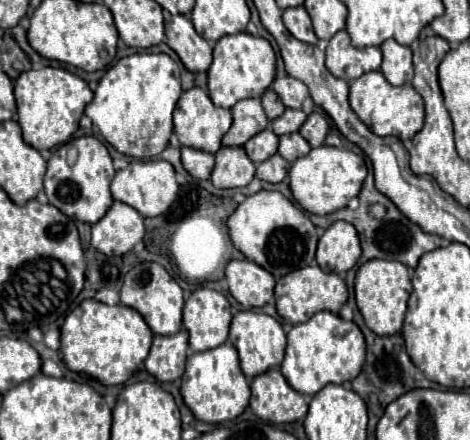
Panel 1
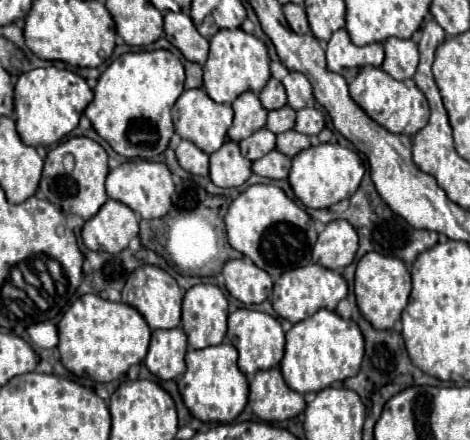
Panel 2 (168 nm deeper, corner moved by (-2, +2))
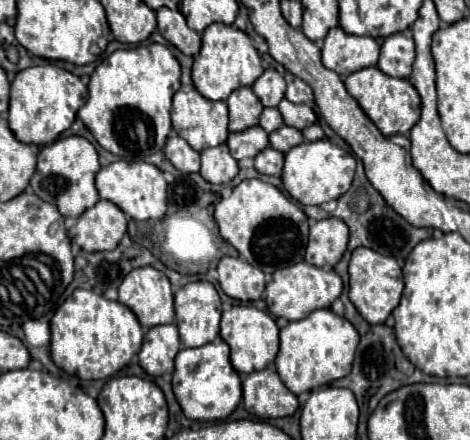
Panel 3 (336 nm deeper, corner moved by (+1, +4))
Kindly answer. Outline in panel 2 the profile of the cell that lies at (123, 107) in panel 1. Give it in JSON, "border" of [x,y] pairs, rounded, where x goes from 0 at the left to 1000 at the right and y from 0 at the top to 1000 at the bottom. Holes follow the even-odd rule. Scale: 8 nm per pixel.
{"border":[[[353,111],[277,116],[238,139],[213,170],[200,198],[200,225],[179,261],[247,348],[272,361],[328,361],[357,334],[370,302],[366,243],[387,207],[391,150],[370,120]]]}

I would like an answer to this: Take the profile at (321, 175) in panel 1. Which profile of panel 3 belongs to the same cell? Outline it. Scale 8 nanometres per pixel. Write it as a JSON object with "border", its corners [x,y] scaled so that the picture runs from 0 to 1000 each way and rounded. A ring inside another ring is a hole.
{"border":[[[696,316],[645,320],[606,348],[602,370],[602,420],[611,439],[645,466],[683,466],[704,452],[721,452],[751,411],[755,361],[726,334]]]}

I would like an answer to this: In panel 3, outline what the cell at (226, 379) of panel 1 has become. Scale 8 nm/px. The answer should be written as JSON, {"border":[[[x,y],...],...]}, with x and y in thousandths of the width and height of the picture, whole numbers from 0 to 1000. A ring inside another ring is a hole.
{"border":[[[470,770],[415,793],[385,793],[372,811],[368,893],[398,952],[474,957],[513,911],[513,861],[487,820],[487,784]]]}

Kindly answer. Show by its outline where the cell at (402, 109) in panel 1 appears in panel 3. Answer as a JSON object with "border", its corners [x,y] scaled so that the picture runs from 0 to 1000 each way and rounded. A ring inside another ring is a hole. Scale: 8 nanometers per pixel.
{"border":[[[777,152],[768,161],[747,166],[734,180],[734,198],[738,211],[755,220],[764,243],[777,252],[777,261],[802,284],[802,293],[815,307],[862,307],[891,270],[896,225],[870,180],[840,180],[819,170],[802,152]]]}

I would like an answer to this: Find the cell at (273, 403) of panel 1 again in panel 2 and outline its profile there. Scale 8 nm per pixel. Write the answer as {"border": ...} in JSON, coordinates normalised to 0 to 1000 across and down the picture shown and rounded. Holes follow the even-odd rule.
{"border":[[[587,834],[549,843],[536,857],[528,916],[557,957],[574,957],[574,961],[621,952],[651,930],[647,898],[621,889],[604,870],[600,848]]]}

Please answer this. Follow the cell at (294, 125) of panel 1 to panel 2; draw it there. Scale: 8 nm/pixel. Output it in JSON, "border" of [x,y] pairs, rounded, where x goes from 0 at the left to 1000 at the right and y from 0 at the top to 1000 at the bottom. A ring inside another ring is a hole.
{"border":[[[600,243],[600,248],[587,248],[587,252],[574,252],[570,257],[570,280],[566,289],[579,298],[579,302],[604,302],[604,298],[617,298],[626,293],[626,280],[630,280],[630,252],[621,243]]]}

